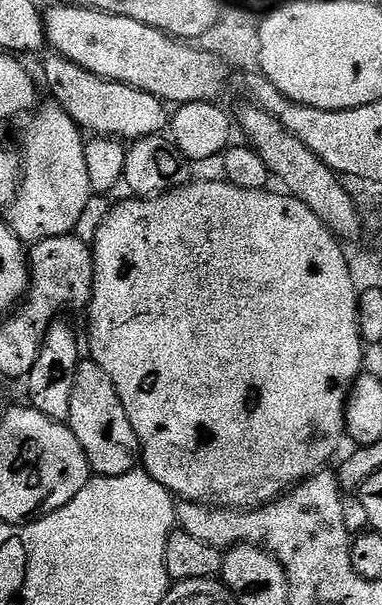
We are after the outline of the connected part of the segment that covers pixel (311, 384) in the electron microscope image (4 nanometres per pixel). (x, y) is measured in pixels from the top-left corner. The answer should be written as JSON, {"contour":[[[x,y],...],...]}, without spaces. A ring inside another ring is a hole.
{"contour":[[[207,179],[207,180],[205,180],[205,181],[204,181],[204,183],[190,183],[190,181],[187,181],[187,182],[184,182],[184,183],[183,183],[183,184],[182,184],[182,185],[180,185],[180,186],[177,186],[177,187],[172,187],[172,188],[171,188],[171,190],[169,190],[169,191],[166,191],[166,193],[164,193],[164,195],[152,195],[152,196],[150,196],[150,197],[127,197],[127,200],[125,200],[125,201],[124,201],[124,203],[119,203],[119,204],[117,204],[117,205],[116,205],[116,207],[115,207],[115,208],[113,208],[113,209],[112,209],[112,211],[111,211],[111,212],[109,212],[109,213],[108,213],[108,215],[107,215],[107,216],[105,216],[105,217],[104,217],[104,219],[103,219],[103,224],[101,224],[101,225],[100,225],[100,227],[99,227],[99,228],[97,228],[97,229],[96,229],[96,231],[95,231],[95,243],[94,243],[94,239],[93,239],[93,254],[94,254],[94,257],[95,257],[95,260],[94,260],[94,261],[93,261],[93,289],[92,289],[92,290],[91,290],[91,302],[90,302],[90,304],[89,304],[89,306],[88,306],[88,307],[87,307],[87,308],[86,308],[86,311],[85,311],[85,314],[87,314],[87,339],[86,339],[86,335],[85,335],[85,343],[86,343],[86,346],[87,346],[87,343],[88,343],[88,345],[89,345],[89,346],[91,346],[91,355],[89,355],[89,359],[90,359],[90,362],[92,362],[92,363],[96,363],[96,364],[97,364],[97,365],[101,365],[101,369],[105,369],[105,373],[109,373],[109,381],[113,381],[113,385],[114,385],[114,386],[115,386],[115,388],[116,388],[116,389],[117,389],[117,397],[121,397],[121,405],[125,405],[125,413],[126,413],[126,414],[127,414],[127,416],[128,416],[128,417],[129,417],[129,425],[133,425],[133,433],[137,433],[137,441],[138,441],[138,442],[139,442],[139,450],[140,450],[140,452],[141,452],[141,467],[142,467],[142,470],[144,470],[144,471],[146,471],[146,472],[147,472],[147,474],[149,474],[149,475],[152,475],[152,477],[153,477],[153,478],[155,478],[155,480],[156,480],[156,481],[157,481],[157,482],[159,482],[159,483],[160,483],[160,484],[161,484],[161,486],[163,486],[163,487],[164,487],[164,488],[165,488],[165,489],[166,489],[166,491],[170,491],[170,492],[171,492],[171,494],[172,494],[172,496],[175,496],[175,497],[178,497],[178,498],[179,498],[179,499],[180,499],[180,500],[183,500],[183,501],[186,501],[186,502],[189,502],[189,503],[208,503],[208,505],[209,505],[209,506],[210,506],[210,507],[234,507],[234,508],[236,508],[236,509],[250,509],[250,508],[253,508],[253,507],[261,507],[261,506],[263,506],[263,504],[265,504],[265,503],[272,503],[272,502],[273,502],[273,501],[274,501],[274,499],[277,499],[277,498],[279,498],[279,496],[280,496],[280,495],[282,495],[282,494],[284,494],[284,493],[286,493],[286,492],[288,492],[288,491],[290,491],[290,490],[291,490],[291,488],[292,488],[292,487],[296,487],[296,485],[297,485],[297,484],[299,484],[299,483],[303,483],[303,482],[304,482],[304,481],[305,481],[305,480],[307,480],[307,479],[310,479],[310,478],[311,478],[311,476],[312,476],[312,475],[315,475],[315,474],[317,474],[317,473],[318,473],[318,471],[321,471],[321,470],[324,470],[324,468],[326,468],[326,467],[327,467],[327,466],[328,466],[328,464],[330,464],[330,463],[327,463],[327,462],[329,462],[329,461],[330,461],[330,459],[331,459],[331,458],[333,458],[333,457],[334,457],[334,455],[335,455],[335,450],[337,450],[337,449],[338,449],[338,447],[339,447],[339,446],[341,446],[341,445],[342,445],[342,443],[345,443],[345,414],[346,414],[346,407],[347,407],[347,398],[348,398],[348,396],[350,396],[350,395],[351,395],[351,387],[352,387],[352,385],[353,385],[353,384],[354,384],[354,383],[355,383],[355,381],[356,381],[356,379],[358,379],[358,378],[359,378],[359,376],[360,376],[360,375],[361,375],[361,374],[362,374],[362,373],[363,373],[363,372],[364,372],[364,369],[365,369],[365,367],[363,367],[363,350],[365,350],[365,344],[364,344],[364,342],[363,342],[363,338],[362,338],[362,337],[361,337],[361,333],[360,333],[360,332],[359,332],[359,293],[358,293],[358,292],[357,292],[357,291],[355,291],[355,289],[354,289],[354,285],[353,285],[353,282],[352,282],[352,278],[351,278],[351,277],[349,277],[349,265],[348,265],[348,264],[347,264],[347,251],[346,251],[346,250],[345,250],[345,247],[344,247],[344,244],[343,244],[343,243],[342,243],[342,242],[340,242],[340,240],[338,240],[338,239],[336,239],[336,238],[335,238],[335,235],[334,235],[334,233],[333,233],[333,232],[332,232],[332,231],[331,231],[331,230],[330,230],[330,229],[328,229],[328,227],[327,227],[327,226],[325,226],[325,224],[323,224],[323,222],[322,222],[322,221],[321,221],[321,217],[317,217],[317,213],[313,213],[313,209],[309,209],[309,205],[305,205],[305,204],[304,204],[304,203],[302,203],[302,202],[301,202],[301,201],[297,201],[297,200],[296,200],[296,199],[295,199],[295,198],[294,198],[294,197],[293,197],[293,196],[292,196],[292,195],[288,195],[288,194],[286,194],[286,193],[278,193],[278,194],[279,194],[279,195],[274,195],[274,193],[273,193],[273,191],[274,191],[274,190],[271,190],[271,189],[268,189],[268,190],[266,190],[266,191],[254,191],[254,190],[253,190],[253,189],[237,189],[237,188],[236,188],[236,187],[235,187],[235,186],[234,186],[234,185],[233,185],[233,184],[231,184],[231,183],[229,183],[229,182],[226,182],[226,181],[218,181],[218,182],[219,182],[219,183],[214,183],[214,181],[213,181],[213,180],[211,180],[211,179]]]}

